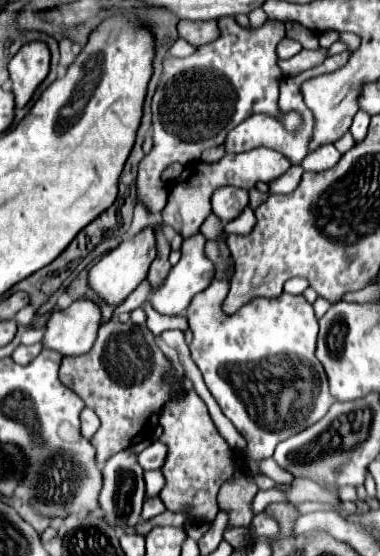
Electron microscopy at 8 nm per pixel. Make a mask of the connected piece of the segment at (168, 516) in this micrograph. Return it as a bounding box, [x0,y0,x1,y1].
[139,510,187,534]

